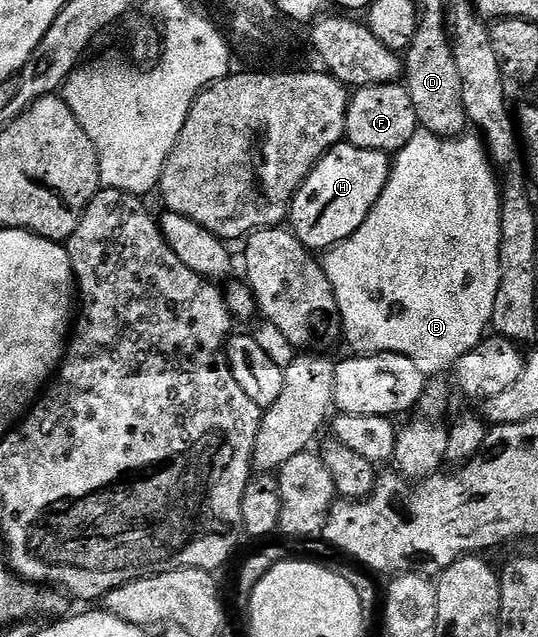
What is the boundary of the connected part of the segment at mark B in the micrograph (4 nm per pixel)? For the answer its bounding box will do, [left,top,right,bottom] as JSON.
[321,129,501,377]

